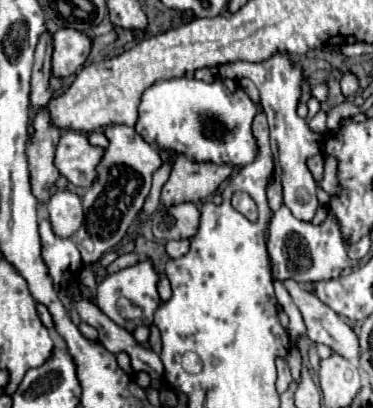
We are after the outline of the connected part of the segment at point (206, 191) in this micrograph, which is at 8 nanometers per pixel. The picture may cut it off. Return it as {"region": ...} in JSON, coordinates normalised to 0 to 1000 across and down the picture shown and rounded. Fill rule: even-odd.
{"region":[[[477,382],[472,402],[461,407],[461,426],[434,461],[434,490],[445,505],[536,495],[568,480],[584,456],[617,436],[617,426],[617,407],[584,407],[568,397],[531,402],[499,392],[493,382]]]}

